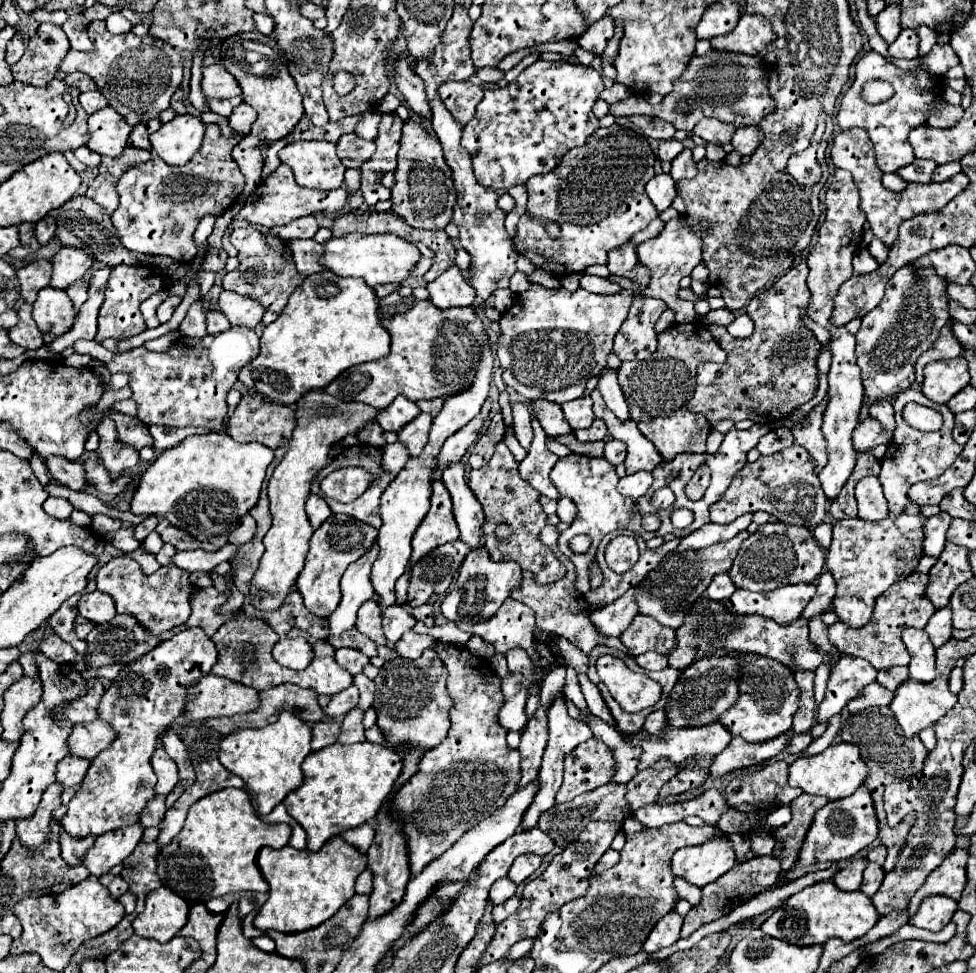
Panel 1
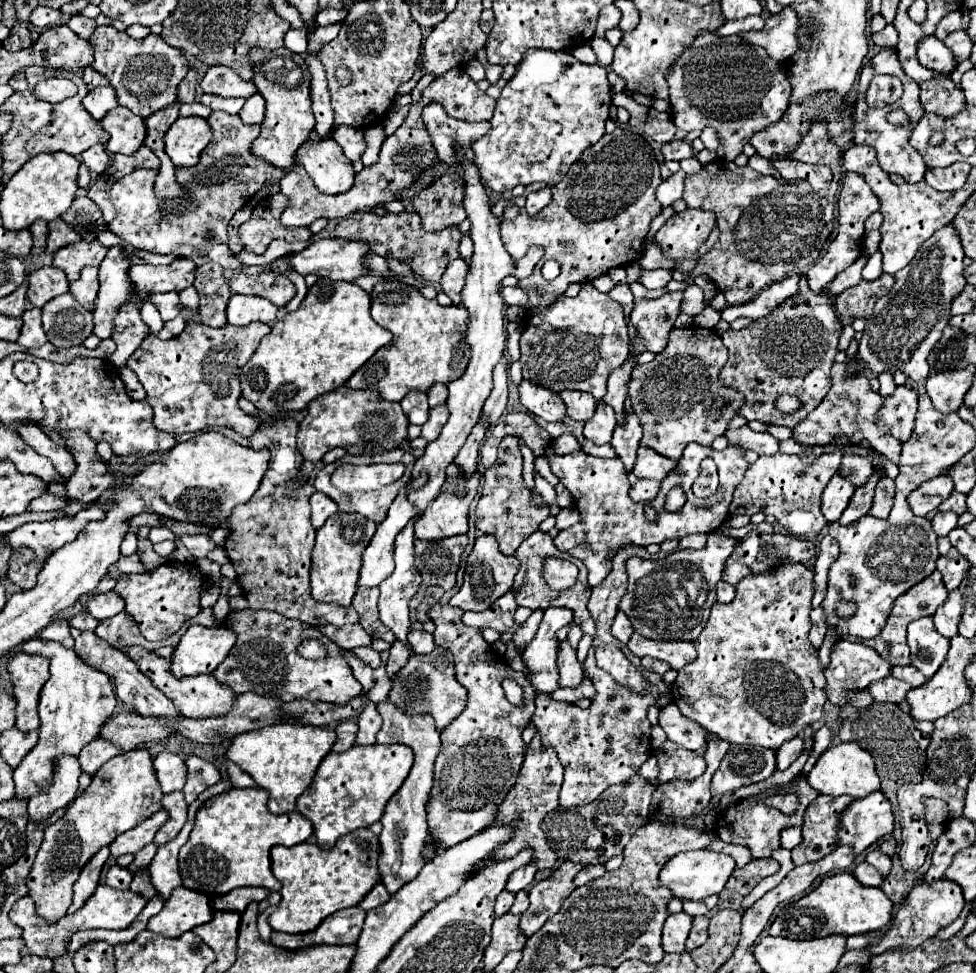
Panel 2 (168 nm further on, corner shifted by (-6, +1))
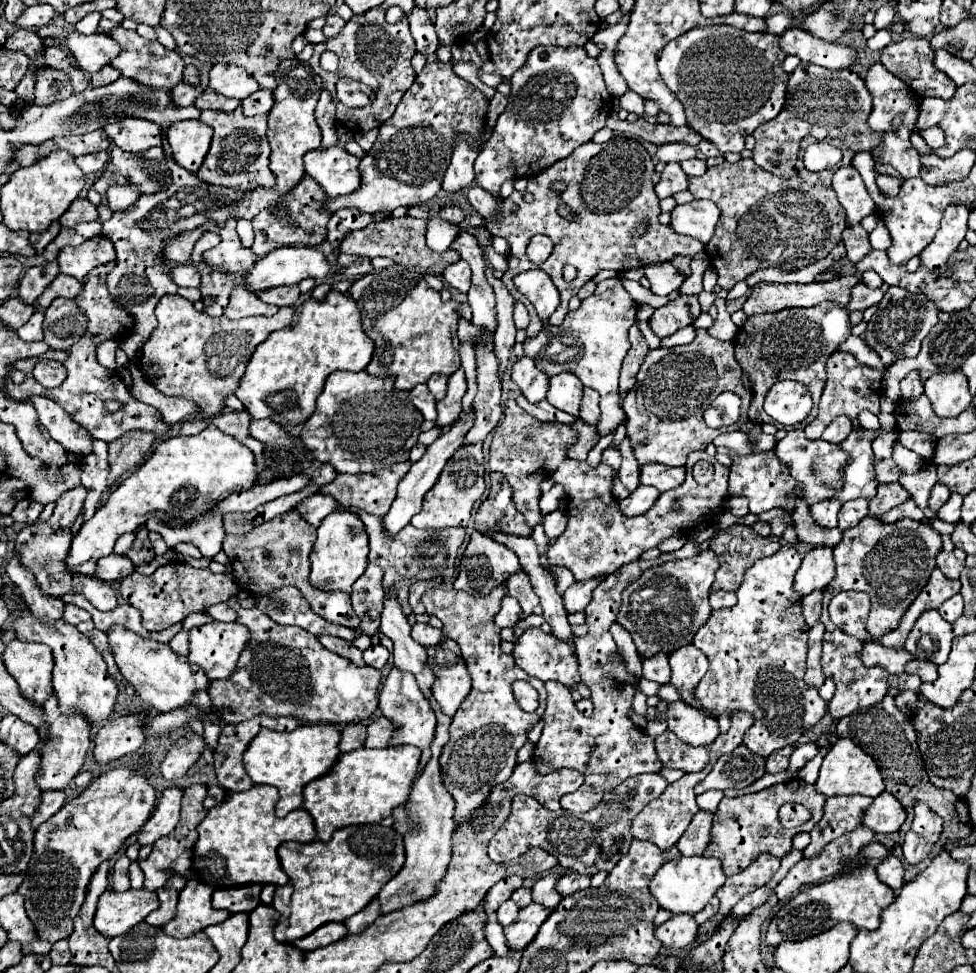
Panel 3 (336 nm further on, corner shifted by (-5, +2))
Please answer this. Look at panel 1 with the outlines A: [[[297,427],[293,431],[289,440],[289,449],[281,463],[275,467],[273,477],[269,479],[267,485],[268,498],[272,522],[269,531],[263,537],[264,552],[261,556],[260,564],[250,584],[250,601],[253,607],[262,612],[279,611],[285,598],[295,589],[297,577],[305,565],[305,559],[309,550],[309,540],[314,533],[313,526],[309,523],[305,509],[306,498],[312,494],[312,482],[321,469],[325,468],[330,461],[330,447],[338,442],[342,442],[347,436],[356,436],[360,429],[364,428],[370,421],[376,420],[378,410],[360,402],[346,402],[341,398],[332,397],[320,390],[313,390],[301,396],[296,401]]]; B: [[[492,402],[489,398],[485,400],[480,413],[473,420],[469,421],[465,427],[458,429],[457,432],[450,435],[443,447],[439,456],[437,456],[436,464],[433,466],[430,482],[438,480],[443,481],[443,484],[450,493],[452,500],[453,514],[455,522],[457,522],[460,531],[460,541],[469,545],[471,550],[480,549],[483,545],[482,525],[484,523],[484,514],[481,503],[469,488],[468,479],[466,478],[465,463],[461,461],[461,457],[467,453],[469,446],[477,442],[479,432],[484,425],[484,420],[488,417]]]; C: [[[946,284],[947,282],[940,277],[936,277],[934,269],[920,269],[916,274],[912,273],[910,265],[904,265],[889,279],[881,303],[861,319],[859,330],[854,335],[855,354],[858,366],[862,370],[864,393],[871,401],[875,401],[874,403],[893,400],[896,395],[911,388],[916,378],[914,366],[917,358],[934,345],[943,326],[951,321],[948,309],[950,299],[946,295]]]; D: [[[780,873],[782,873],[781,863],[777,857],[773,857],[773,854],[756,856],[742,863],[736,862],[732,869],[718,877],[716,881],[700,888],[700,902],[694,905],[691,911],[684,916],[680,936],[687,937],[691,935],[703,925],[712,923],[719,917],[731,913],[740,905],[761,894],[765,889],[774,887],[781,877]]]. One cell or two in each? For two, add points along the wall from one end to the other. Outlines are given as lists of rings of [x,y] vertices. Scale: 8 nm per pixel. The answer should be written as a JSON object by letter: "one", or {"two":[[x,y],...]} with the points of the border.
{"A":"one","B":{"two":[[460,460],[449,464],[442,471],[440,479]]},"C":"one","D":"one"}

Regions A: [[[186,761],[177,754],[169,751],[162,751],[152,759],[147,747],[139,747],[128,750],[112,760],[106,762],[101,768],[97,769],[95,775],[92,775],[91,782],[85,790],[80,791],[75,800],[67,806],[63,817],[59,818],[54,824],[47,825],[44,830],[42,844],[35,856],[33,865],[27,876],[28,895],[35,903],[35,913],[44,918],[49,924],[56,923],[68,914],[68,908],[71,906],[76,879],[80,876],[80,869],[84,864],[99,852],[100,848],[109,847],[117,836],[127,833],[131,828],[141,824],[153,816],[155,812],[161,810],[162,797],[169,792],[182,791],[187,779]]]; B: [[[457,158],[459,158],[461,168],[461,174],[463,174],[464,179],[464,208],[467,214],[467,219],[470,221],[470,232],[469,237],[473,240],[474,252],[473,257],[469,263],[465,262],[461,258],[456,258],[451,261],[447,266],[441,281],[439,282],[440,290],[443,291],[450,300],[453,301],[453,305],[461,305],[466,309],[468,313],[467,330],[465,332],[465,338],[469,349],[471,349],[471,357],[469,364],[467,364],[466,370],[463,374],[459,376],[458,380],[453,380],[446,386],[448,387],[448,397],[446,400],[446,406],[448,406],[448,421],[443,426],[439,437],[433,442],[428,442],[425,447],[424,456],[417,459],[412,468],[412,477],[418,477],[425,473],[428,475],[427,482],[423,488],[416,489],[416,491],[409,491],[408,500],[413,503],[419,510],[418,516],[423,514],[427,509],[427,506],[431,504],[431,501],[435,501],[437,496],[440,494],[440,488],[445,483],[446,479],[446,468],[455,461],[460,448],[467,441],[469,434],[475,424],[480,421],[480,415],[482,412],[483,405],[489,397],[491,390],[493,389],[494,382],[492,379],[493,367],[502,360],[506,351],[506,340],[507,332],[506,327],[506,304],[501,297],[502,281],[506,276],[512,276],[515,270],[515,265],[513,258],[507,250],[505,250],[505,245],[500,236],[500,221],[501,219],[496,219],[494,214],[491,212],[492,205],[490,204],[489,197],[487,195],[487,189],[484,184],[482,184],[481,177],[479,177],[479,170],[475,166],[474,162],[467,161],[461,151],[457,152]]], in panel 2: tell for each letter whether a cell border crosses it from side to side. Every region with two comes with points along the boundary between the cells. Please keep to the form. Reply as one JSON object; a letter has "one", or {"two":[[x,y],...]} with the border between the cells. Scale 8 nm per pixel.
{"A":{"two":[[153,759],[152,768],[163,795]]},"B":{"two":[[468,263],[465,282],[460,292],[460,304]]}}

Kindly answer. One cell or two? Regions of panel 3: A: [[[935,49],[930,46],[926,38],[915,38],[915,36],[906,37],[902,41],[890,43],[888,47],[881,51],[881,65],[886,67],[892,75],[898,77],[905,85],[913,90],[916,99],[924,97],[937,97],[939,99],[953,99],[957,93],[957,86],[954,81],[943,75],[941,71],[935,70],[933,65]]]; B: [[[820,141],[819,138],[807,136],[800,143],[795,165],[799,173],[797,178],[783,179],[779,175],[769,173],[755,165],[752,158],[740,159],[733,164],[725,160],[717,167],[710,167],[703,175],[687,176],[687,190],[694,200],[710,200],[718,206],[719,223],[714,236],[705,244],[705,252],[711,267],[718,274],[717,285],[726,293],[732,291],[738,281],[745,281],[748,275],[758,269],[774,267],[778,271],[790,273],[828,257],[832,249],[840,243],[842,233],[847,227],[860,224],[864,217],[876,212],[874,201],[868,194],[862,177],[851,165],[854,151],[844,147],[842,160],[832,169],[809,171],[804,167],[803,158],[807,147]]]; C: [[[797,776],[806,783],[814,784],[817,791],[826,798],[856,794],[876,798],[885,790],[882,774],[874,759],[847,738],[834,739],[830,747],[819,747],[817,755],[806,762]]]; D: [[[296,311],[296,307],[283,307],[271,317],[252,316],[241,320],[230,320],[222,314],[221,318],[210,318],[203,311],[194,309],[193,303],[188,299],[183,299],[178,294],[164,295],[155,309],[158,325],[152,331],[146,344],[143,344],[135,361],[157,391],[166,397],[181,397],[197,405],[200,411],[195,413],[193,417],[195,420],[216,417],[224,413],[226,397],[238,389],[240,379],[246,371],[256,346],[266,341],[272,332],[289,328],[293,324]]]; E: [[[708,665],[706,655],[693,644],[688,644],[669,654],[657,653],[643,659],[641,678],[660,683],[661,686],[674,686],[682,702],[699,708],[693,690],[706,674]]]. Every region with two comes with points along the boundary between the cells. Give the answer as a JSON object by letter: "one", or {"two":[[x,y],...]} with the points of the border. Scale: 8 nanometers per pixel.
{"A":"one","B":{"two":[[850,165],[841,166],[831,178],[831,187],[845,214],[845,224],[847,226]]},"C":{"two":[[829,747],[819,766],[815,784]]},"D":"one","E":{"two":[[668,654],[670,669],[670,684]]}}

